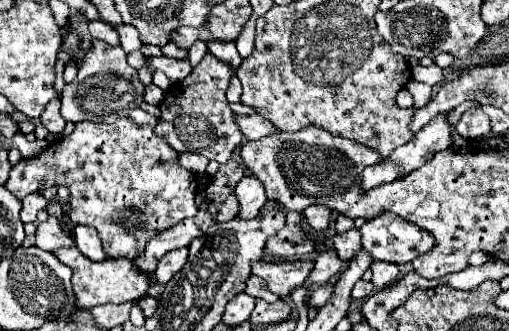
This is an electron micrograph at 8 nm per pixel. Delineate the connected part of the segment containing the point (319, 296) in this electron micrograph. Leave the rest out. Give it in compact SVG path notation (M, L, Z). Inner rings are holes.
M337 275L334 277L336 278L332 278L328 284L324 285L324 287L314 289L314 293L312 293L312 295L308 297L308 301L306 301L308 307L322 307L322 305L327 303L333 293L334 285L339 278Z

